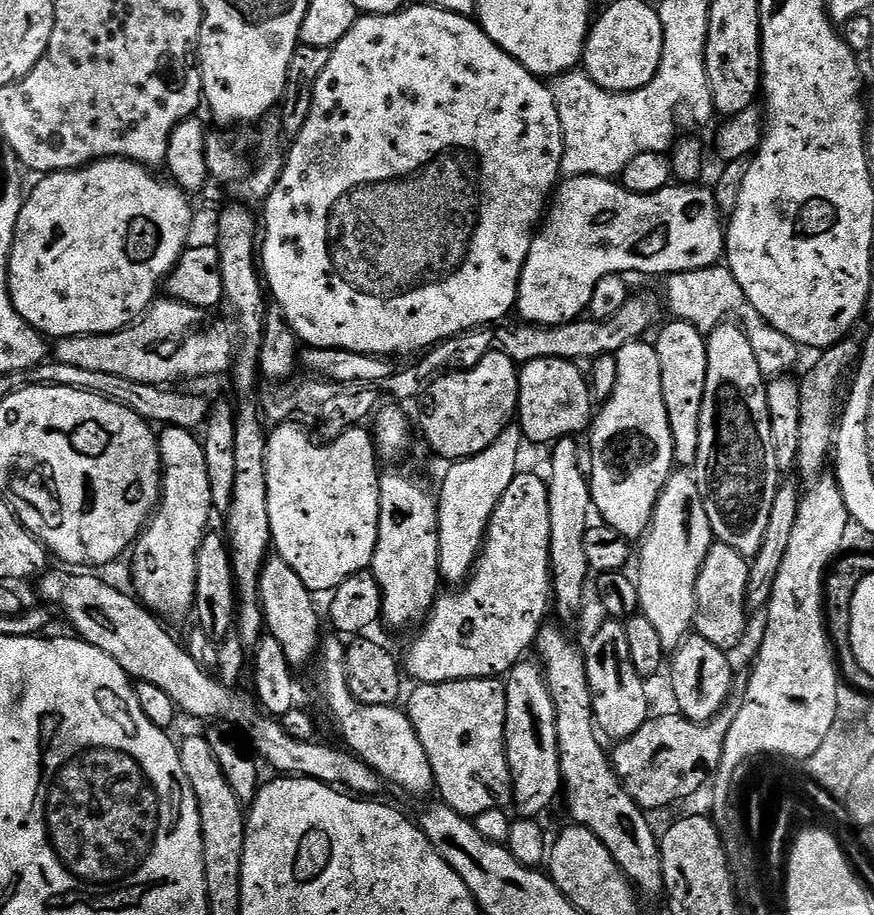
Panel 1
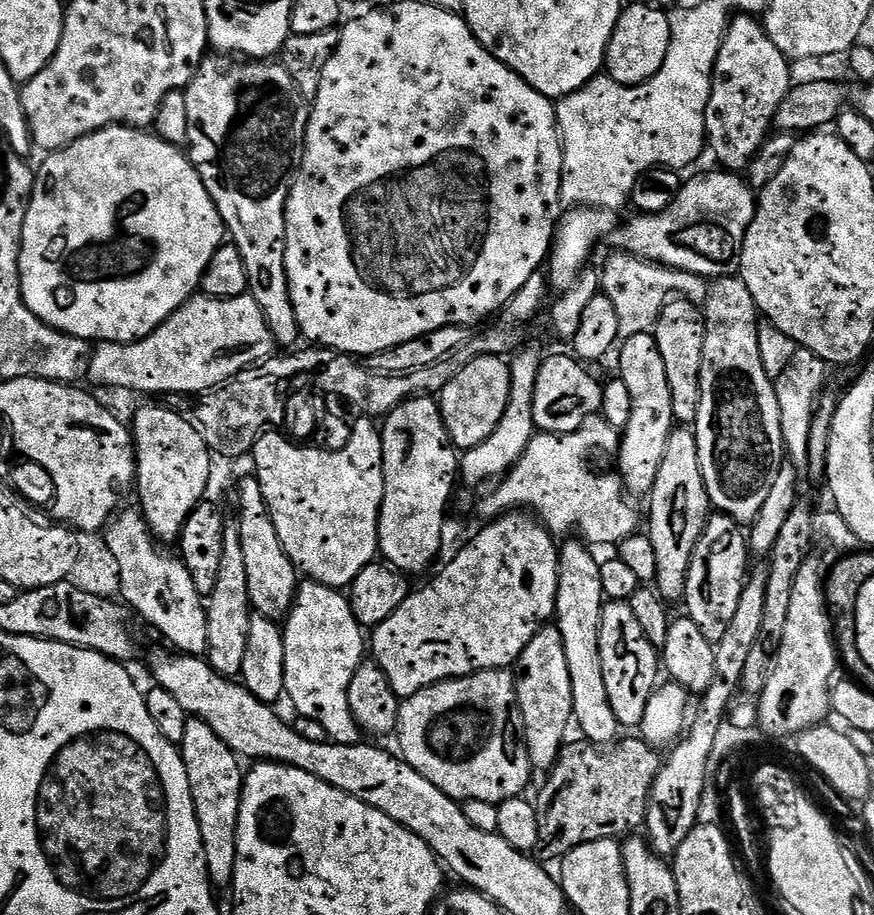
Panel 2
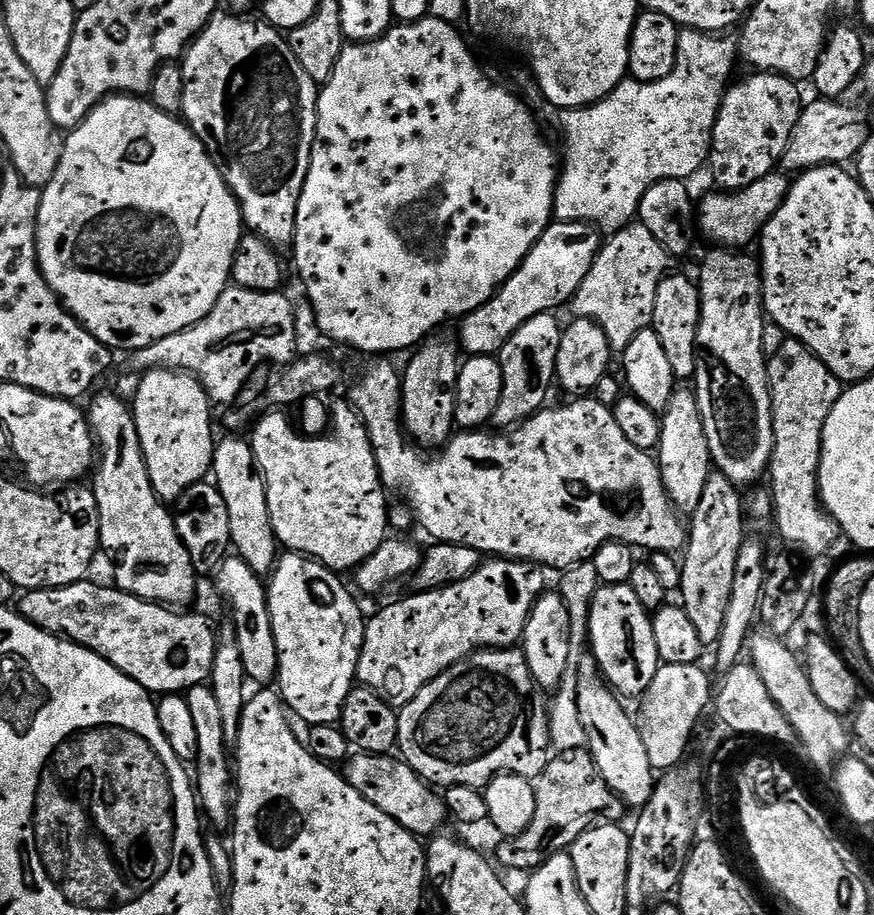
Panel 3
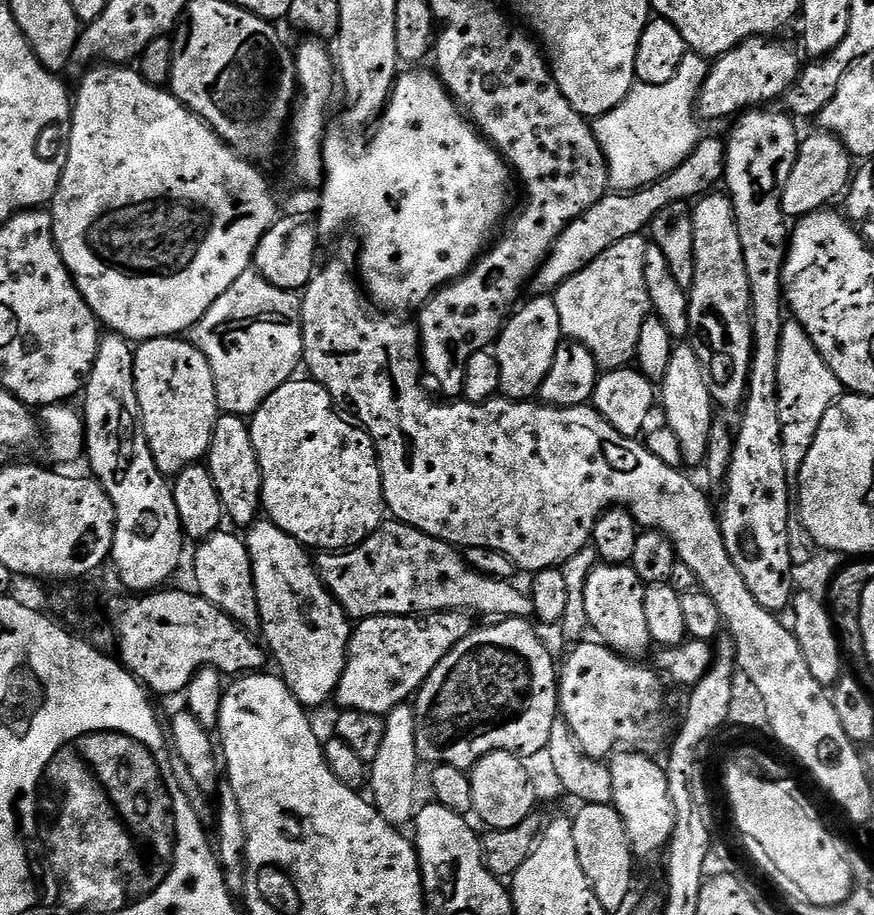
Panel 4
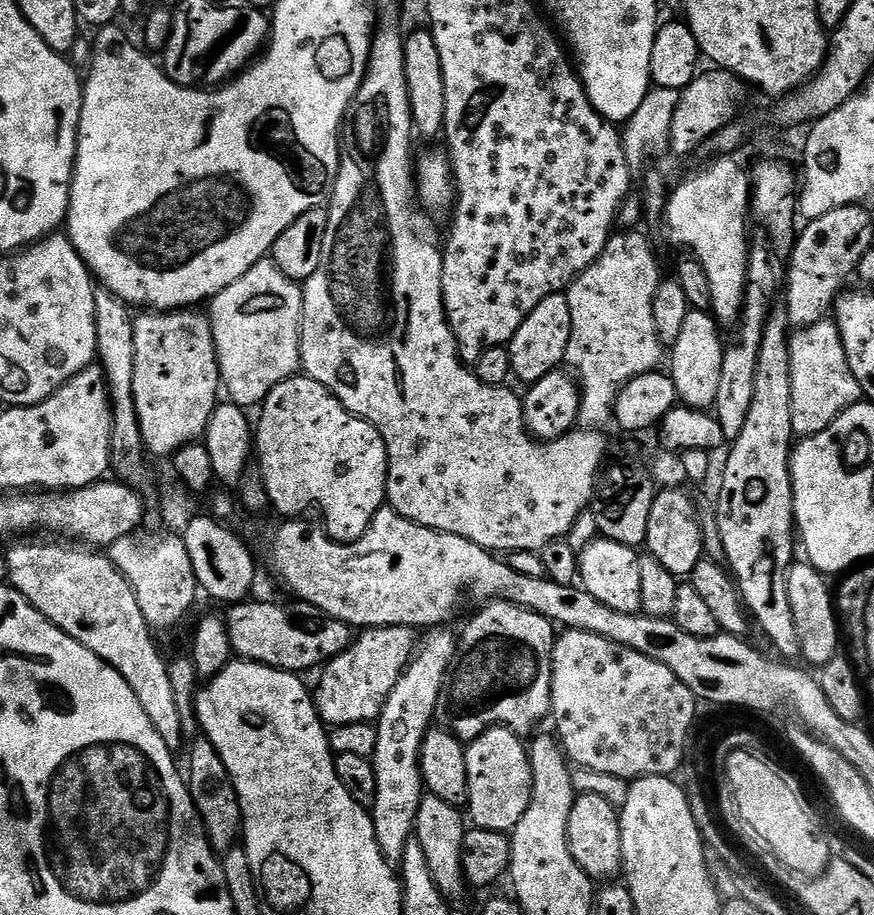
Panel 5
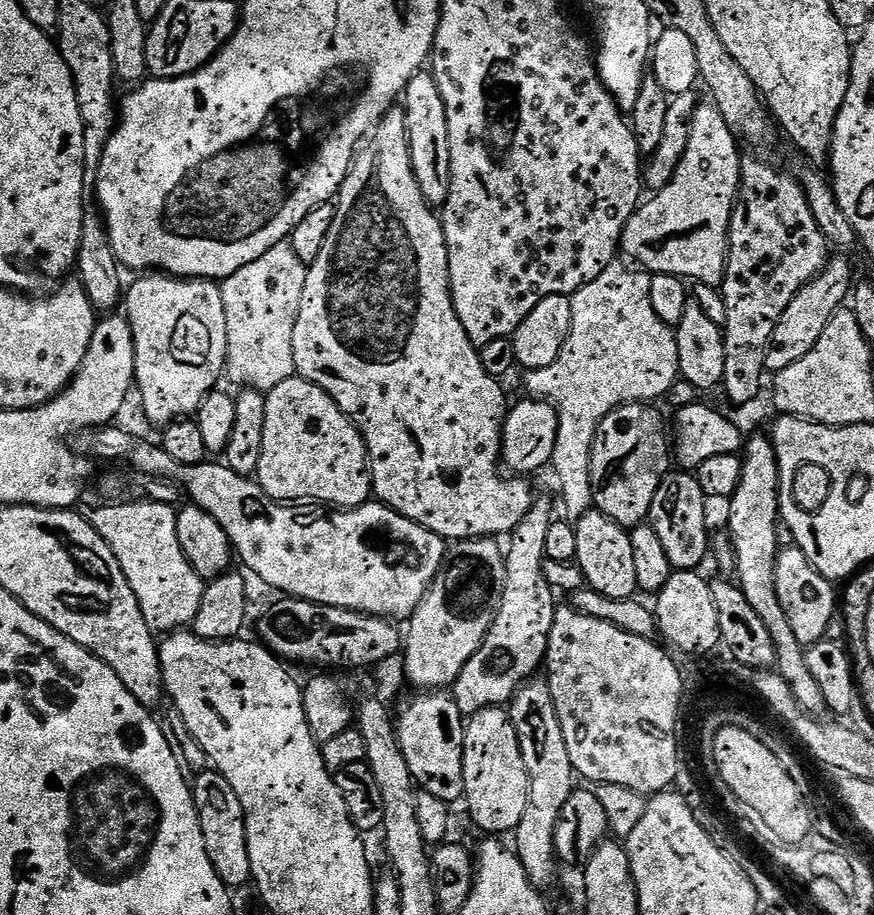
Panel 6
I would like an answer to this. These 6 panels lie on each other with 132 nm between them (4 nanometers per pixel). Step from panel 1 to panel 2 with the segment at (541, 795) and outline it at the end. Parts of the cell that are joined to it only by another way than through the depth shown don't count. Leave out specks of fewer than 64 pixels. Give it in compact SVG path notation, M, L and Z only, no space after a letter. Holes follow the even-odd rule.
M554 626L539 628L530 638L530 646L522 650L513 669L517 708L520 710L522 735L528 757L535 771L552 769L566 743L564 735L573 723L570 670L566 667L566 650L562 650L562 634Z

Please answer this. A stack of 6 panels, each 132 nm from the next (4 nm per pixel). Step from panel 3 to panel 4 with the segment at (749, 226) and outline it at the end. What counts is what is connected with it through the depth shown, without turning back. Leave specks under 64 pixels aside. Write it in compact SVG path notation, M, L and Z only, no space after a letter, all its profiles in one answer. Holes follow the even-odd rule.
M819 135L812 136L809 140L807 137L800 145L794 170L790 170L790 182L786 182L786 190L782 190L782 210L785 217L799 218L812 212L819 212L825 206L831 205L828 203L849 187L854 164L844 145L835 136Z

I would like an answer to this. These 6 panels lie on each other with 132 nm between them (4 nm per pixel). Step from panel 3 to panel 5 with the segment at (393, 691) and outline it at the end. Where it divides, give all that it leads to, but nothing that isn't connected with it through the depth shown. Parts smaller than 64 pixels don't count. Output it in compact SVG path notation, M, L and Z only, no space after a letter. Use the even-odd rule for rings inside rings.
M402 626L363 629L345 652L323 665L324 673L320 676L320 685L314 688L314 699L325 725L337 728L354 722L367 724L379 720L384 700L390 690L398 686L398 678L402 678L417 647L417 629Z

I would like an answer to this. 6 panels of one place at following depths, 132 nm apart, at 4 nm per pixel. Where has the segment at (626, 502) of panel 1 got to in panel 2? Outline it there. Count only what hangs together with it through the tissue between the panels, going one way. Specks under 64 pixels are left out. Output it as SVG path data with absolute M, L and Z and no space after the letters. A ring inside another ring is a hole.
M652 332L634 334L619 345L619 352L618 376L630 389L632 409L620 438L618 475L625 489L635 497L634 495L640 496L643 492L644 495L651 493L658 466L662 466L662 454L666 454L666 442L674 427L670 406L670 382L666 382L666 365L662 362L662 353L658 351L658 342Z

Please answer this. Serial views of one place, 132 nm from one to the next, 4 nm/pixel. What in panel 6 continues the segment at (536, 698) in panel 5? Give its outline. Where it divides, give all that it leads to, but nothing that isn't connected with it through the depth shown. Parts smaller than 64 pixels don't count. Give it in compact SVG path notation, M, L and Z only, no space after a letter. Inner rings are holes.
M537 495L526 518L522 518L522 522L518 522L510 534L512 545L504 552L504 593L496 617L482 646L478 646L474 658L462 666L462 674L458 674L450 688L450 695L456 699L458 710L465 718L483 708L507 705L512 695L537 675L536 667L545 663L548 635L554 626L558 604L557 593L547 584L546 575L543 574L546 530L553 519L551 498Z

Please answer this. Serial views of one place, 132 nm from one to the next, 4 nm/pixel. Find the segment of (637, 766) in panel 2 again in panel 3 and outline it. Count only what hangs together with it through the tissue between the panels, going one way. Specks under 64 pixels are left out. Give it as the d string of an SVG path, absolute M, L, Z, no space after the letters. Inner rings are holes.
M579 748L573 752L553 755L544 767L544 773L535 777L536 801L534 818L520 836L501 839L496 848L495 863L501 869L513 868L516 872L531 873L541 868L552 856L568 852L582 834L603 824L620 824L626 805L602 778L592 760L591 752Z

